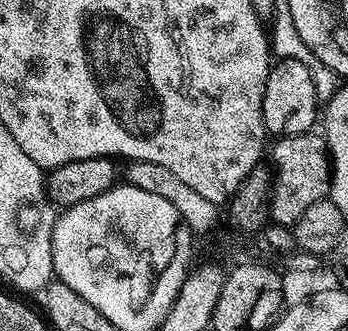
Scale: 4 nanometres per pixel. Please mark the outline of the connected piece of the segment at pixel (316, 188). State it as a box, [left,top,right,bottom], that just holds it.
[270,133,332,229]

